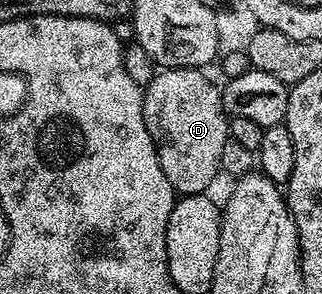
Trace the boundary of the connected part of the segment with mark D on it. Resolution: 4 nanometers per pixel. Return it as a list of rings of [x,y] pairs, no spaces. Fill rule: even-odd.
[[[174,66],[158,69],[148,86],[144,87],[143,93],[145,95],[143,116],[153,137],[153,143],[157,145],[157,155],[159,164],[163,168],[163,176],[171,180],[174,191],[178,195],[205,194],[208,186],[216,180],[217,174],[219,175],[223,144],[230,138],[229,118],[221,103],[221,90],[213,87],[209,83],[208,76],[200,69]]]

